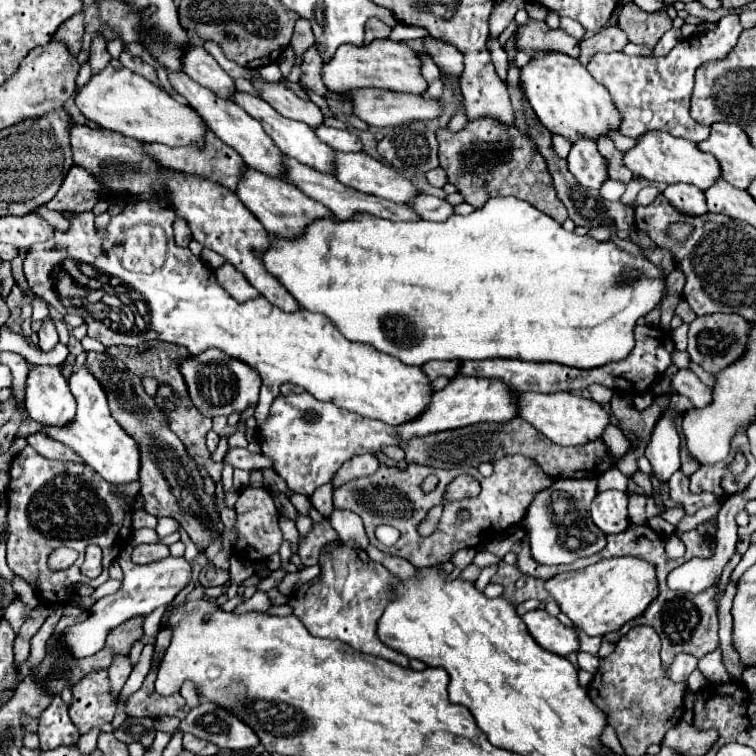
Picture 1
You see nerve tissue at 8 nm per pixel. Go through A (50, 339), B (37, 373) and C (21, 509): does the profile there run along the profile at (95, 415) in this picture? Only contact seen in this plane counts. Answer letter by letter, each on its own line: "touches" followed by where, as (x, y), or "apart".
A: apart
B: touches (75, 411)
C: touches (105, 478)

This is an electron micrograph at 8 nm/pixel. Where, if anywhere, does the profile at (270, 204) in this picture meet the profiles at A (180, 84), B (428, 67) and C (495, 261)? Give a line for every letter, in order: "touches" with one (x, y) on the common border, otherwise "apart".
A: touches (262, 171)
B: apart
C: touches (302, 230)

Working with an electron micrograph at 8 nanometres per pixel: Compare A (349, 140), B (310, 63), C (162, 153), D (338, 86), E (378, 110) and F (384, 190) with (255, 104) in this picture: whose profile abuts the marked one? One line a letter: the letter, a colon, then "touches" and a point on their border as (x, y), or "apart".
A: touches (321, 139)
B: apart
C: apart
D: apart
E: apart
F: touches (332, 162)

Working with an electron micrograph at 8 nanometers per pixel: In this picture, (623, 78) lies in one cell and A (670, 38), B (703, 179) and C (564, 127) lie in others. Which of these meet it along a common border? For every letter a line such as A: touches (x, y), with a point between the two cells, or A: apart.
A: touches (668, 52)
B: touches (669, 134)
C: touches (608, 93)

